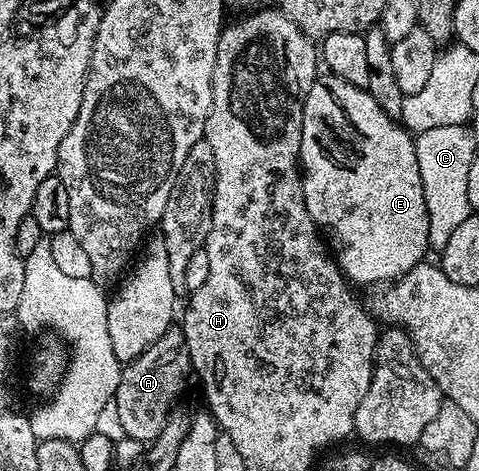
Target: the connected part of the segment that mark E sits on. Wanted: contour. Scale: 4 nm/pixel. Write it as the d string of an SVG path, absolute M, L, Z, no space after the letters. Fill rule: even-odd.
M330 75L316 76L313 87L309 87L309 95L305 99L303 118L301 119L301 151L299 152L301 172L303 175L303 194L305 195L305 207L309 215L315 220L315 224L325 234L333 256L339 262L344 277L350 282L361 285L379 285L390 283L404 277L410 269L417 267L429 253L427 240L429 239L429 211L425 207L425 191L421 187L421 171L417 167L417 151L415 150L414 136L404 129L396 118L385 115L381 107L377 107L377 99L369 95L366 89L353 87L353 83L345 83L345 79Z

